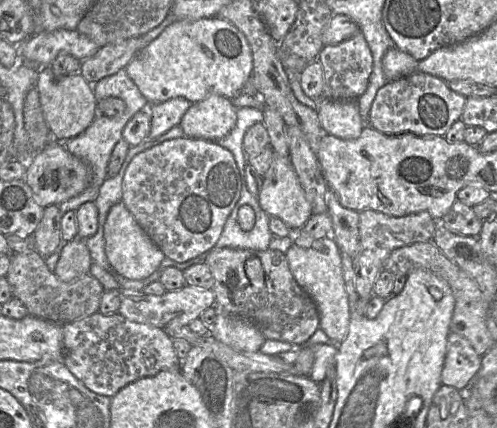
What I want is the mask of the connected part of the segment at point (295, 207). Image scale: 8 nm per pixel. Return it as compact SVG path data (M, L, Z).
M273 153L257 200L269 217L279 218L291 231L298 231L313 215L289 156Z

